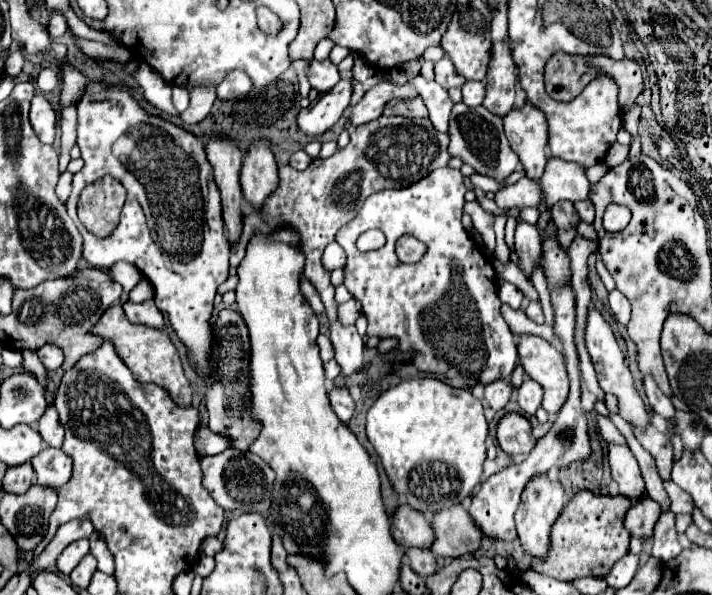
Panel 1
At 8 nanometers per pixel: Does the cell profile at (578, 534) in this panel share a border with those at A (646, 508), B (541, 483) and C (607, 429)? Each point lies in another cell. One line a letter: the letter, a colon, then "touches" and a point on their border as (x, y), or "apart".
A: touches (624, 524)
B: touches (550, 534)
C: apart

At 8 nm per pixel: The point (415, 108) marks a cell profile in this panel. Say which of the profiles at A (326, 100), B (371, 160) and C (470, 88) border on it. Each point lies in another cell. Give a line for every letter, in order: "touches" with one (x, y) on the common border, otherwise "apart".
A: apart
B: touches (405, 117)
C: apart

